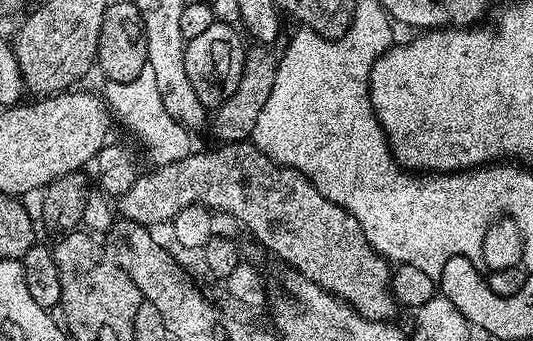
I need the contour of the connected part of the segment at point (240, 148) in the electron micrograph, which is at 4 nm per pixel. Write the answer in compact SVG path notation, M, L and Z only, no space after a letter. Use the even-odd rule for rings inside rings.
M252 140L231 141L217 148L221 149L213 149L210 153L190 152L175 163L150 168L150 173L142 172L135 183L131 183L131 191L124 193L116 202L116 212L120 216L122 213L126 222L154 227L164 221L172 222L184 208L192 205L203 205L210 211L222 209L235 220L242 221L263 248L270 249L281 260L287 261L300 276L314 281L342 301L347 301L361 317L372 321L387 321L395 317L397 304L392 296L393 273L390 262L374 252L354 216L345 208L331 203L331 199L324 197L299 171L275 163L263 155L263 151L259 151Z

